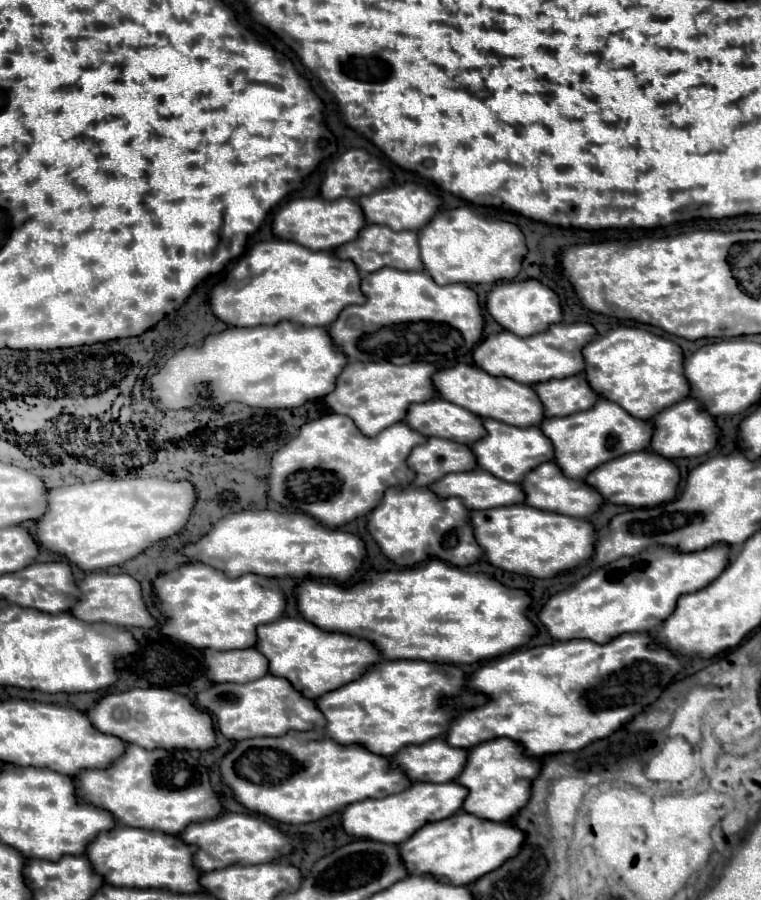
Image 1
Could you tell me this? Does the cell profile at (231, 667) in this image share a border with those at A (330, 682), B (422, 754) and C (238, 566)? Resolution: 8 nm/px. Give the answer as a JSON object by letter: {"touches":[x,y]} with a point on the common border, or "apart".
{"A":{"touches":[263,656]},"B":"apart","C":"apart"}

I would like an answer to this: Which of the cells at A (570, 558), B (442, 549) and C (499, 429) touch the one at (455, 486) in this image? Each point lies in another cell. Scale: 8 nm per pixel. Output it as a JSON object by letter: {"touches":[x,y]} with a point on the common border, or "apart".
{"A":{"touches":[497,506]},"B":{"touches":[449,497]},"C":{"touches":[497,476]}}

